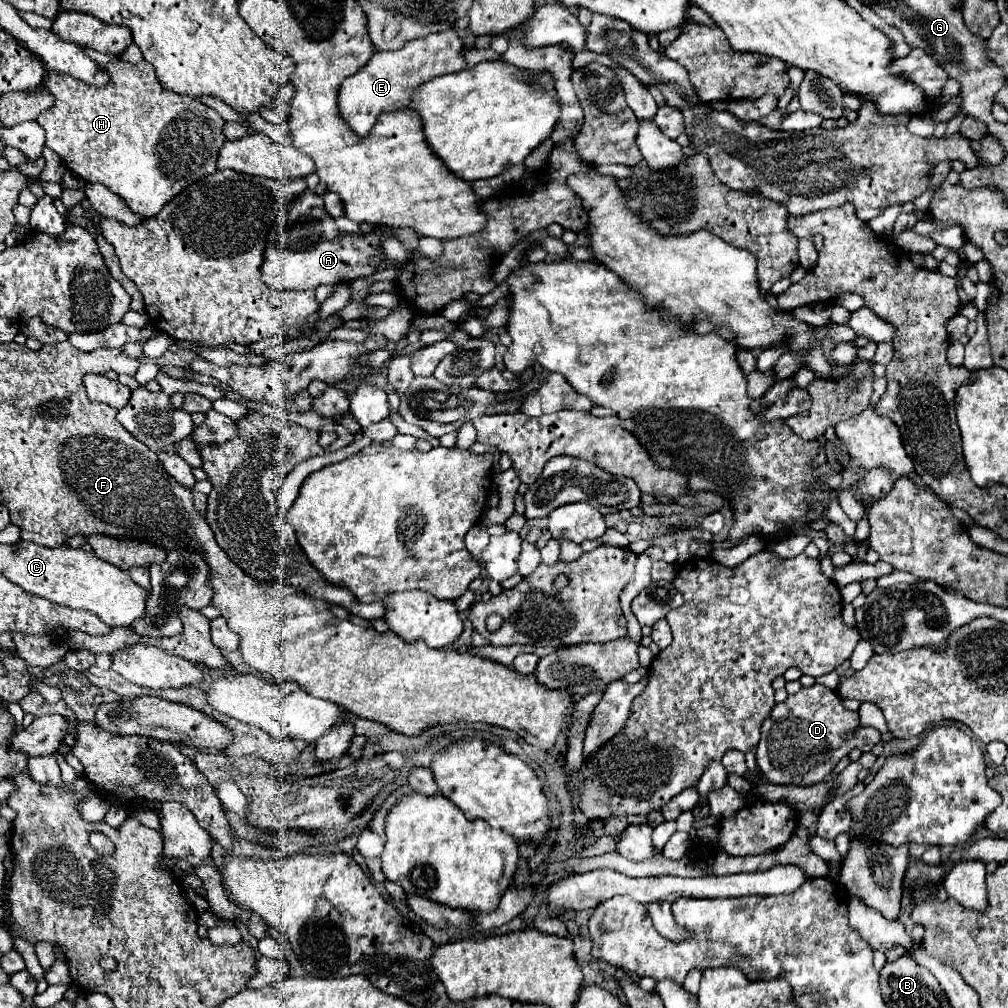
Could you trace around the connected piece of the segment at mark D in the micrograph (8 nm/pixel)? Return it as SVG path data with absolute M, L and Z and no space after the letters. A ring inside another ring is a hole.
M815 683L813 687L803 687L799 693L789 695L787 701L777 703L769 717L763 721L761 727L761 741L757 745L757 765L761 769L761 775L775 785L815 785L821 783L841 761L847 757L847 753L853 747L859 747L861 751L871 751L879 743L879 731L873 727L863 727L859 723L859 713L849 711L843 707L841 699L835 691L827 689L825 685Z

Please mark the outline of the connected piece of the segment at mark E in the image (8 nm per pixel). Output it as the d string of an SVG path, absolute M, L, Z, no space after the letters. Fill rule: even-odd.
M447 29L435 35L427 35L423 39L409 41L399 51L377 51L369 59L369 63L363 69L359 69L359 73L351 75L341 83L339 113L353 129L353 133L365 137L373 129L381 113L409 107L411 95L419 85L423 85L425 81L437 75L457 73L461 69L465 69L463 43L455 29Z

